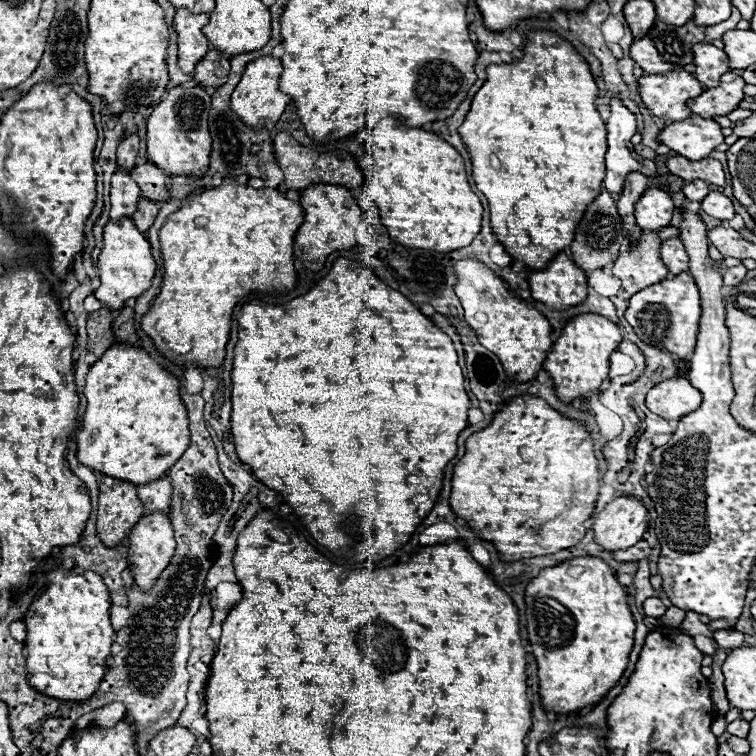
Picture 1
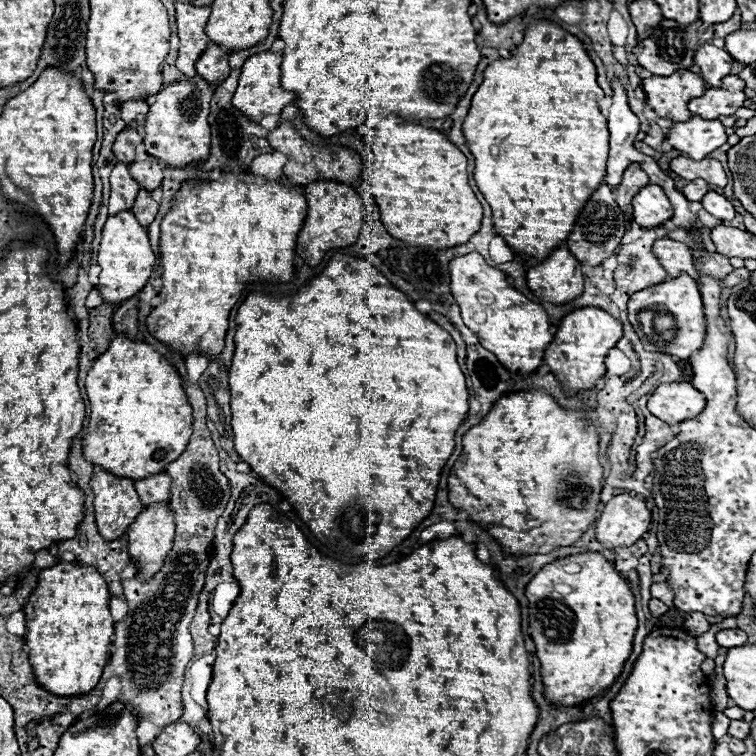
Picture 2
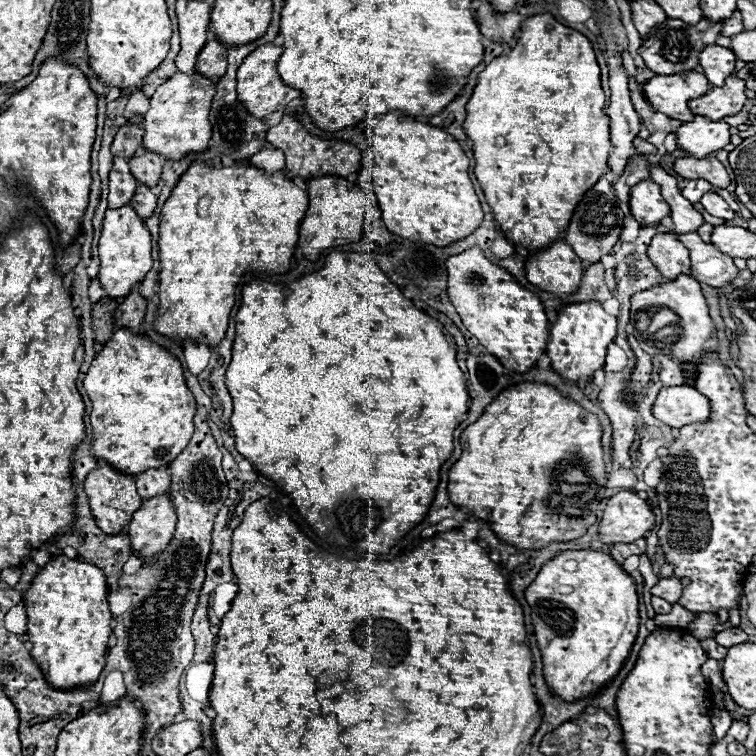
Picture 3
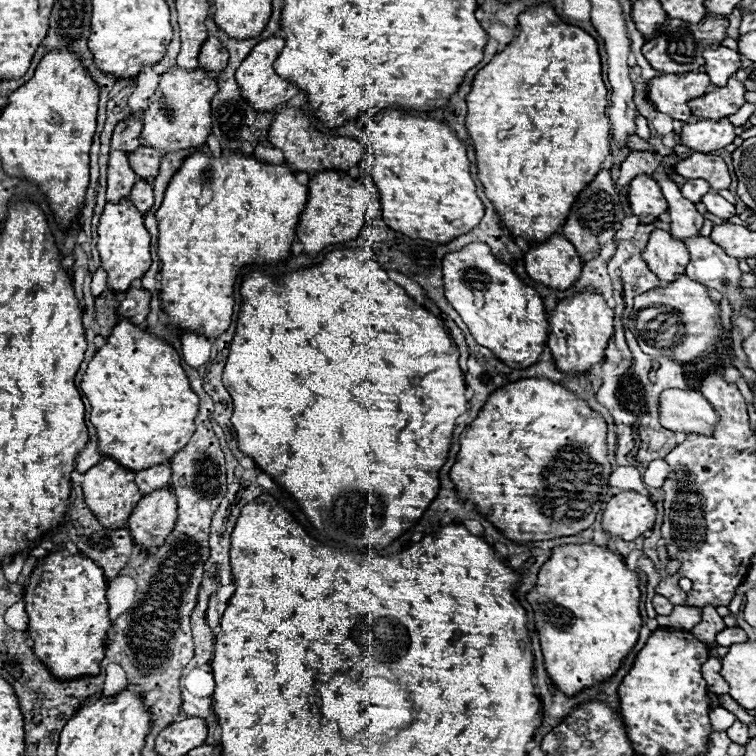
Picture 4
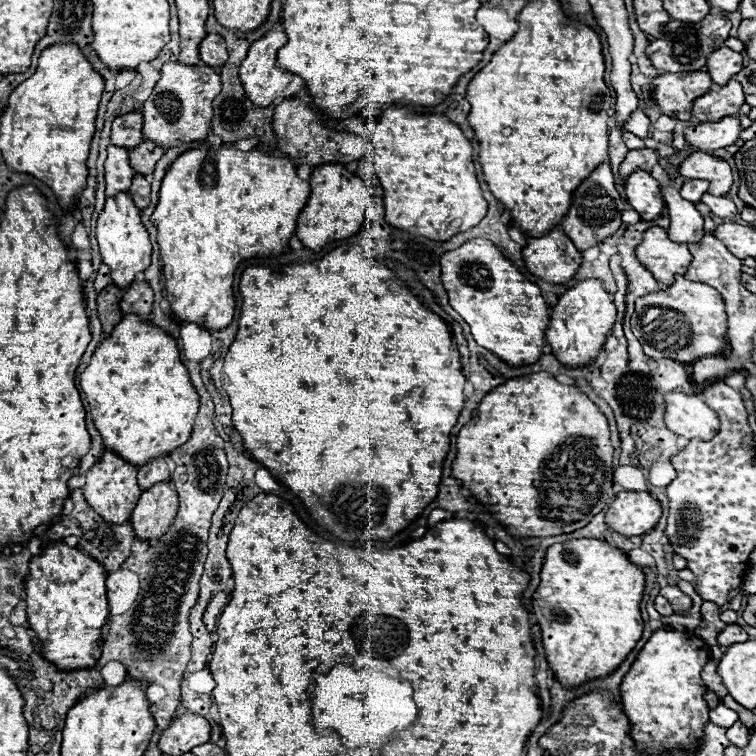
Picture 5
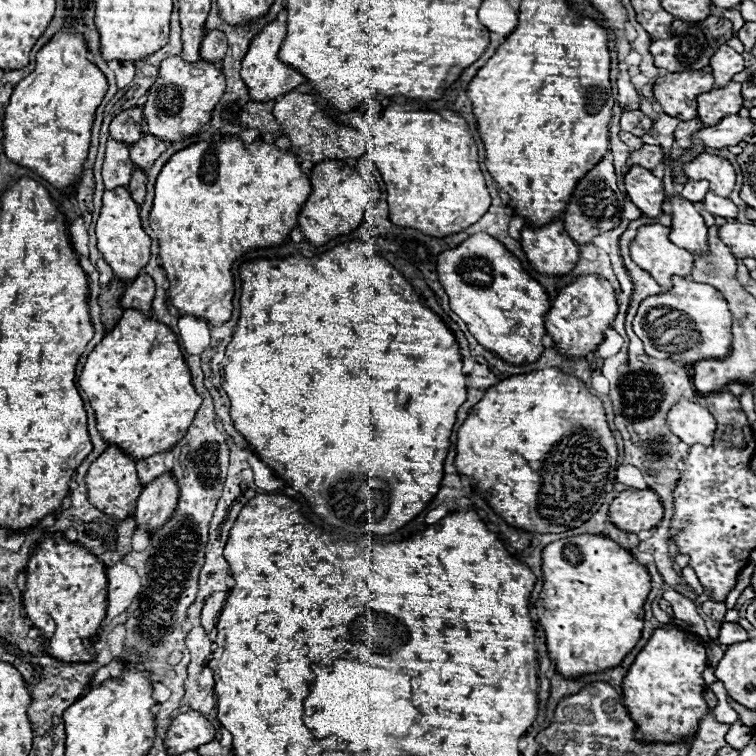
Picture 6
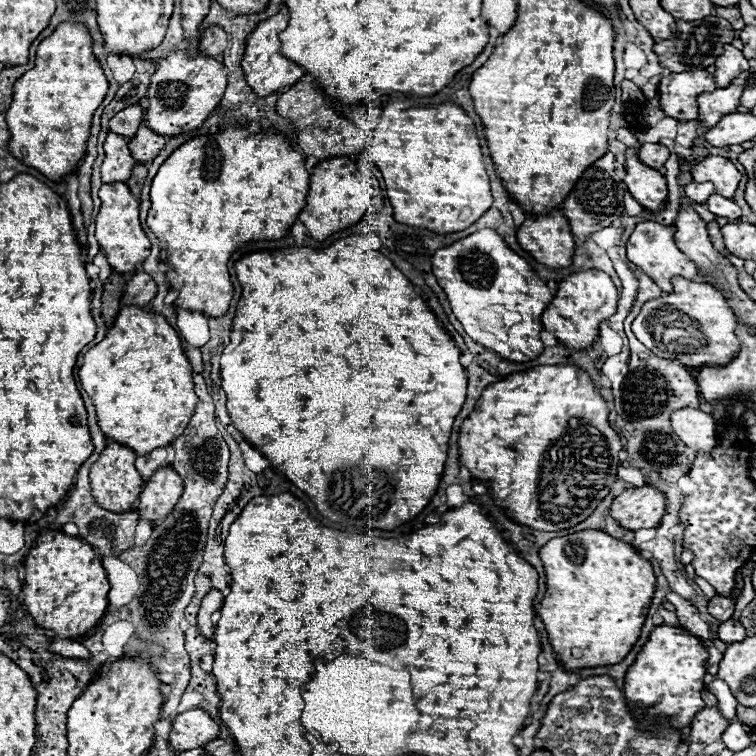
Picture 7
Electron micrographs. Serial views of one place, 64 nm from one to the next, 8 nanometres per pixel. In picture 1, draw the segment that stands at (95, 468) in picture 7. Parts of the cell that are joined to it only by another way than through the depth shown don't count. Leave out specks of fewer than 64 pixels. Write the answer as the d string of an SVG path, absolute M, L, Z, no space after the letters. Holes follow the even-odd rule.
M102 476L96 522L98 538L110 548L120 546L126 542L130 530L142 516L144 510L138 502L136 486L130 482L114 480L110 476Z

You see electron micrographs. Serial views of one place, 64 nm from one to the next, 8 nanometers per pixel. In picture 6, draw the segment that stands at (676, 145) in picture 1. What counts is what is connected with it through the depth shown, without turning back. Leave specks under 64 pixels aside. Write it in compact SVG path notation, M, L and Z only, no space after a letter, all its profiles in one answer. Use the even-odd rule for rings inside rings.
M738 114L722 118L714 126L704 126L692 134L694 140L700 140L706 148L726 148L744 140L746 134L754 130L752 118L740 118Z

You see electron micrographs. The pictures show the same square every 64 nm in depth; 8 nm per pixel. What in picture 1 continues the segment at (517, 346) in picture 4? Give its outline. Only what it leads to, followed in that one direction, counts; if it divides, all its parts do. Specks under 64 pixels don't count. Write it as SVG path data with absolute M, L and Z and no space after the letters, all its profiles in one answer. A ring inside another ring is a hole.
M460 260L456 262L456 294L464 308L464 318L476 332L484 348L494 352L506 374L516 382L530 382L542 370L546 354L552 348L550 324L548 320L524 300L516 298L490 268L478 260Z

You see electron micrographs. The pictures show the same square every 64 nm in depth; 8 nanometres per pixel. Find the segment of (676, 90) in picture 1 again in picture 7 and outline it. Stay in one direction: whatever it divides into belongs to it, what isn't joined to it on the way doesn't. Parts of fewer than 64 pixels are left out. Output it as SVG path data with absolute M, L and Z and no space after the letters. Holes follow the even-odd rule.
M689 70L664 76L658 84L660 108L666 116L676 120L696 120L698 104L696 98L702 92L712 92L716 88L714 76L706 70Z

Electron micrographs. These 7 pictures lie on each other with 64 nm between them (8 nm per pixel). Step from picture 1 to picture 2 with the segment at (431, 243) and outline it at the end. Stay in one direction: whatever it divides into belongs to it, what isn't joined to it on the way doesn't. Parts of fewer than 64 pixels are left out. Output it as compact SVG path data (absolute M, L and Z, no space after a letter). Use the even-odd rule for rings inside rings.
M388 114L376 126L372 150L376 158L370 194L380 206L390 236L410 246L446 250L466 244L480 230L482 204L468 184L466 156L444 134L420 124L404 124L396 114Z

